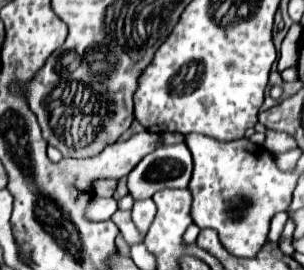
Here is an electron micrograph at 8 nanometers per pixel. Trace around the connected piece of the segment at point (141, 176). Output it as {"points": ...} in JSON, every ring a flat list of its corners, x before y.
{"points":[[157,143,155,151,143,157,127,175,127,187,133,199,147,199,161,189,187,187,193,171,193,159,185,143]]}

